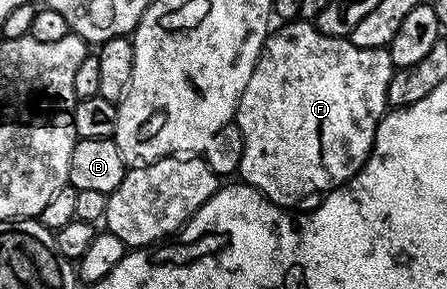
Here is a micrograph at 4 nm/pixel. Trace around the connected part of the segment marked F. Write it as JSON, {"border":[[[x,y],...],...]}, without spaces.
{"border":[[[302,19],[297,21],[288,21],[286,23],[280,24],[278,26],[280,29],[276,31],[268,32],[267,41],[263,45],[263,49],[259,52],[259,58],[257,59],[257,63],[253,67],[253,75],[249,75],[249,83],[245,83],[245,91],[241,95],[241,99],[239,100],[239,106],[237,107],[237,111],[235,112],[234,124],[238,125],[239,130],[241,131],[241,135],[245,139],[245,151],[241,155],[241,163],[239,164],[239,172],[238,176],[242,178],[244,182],[248,185],[252,185],[257,192],[264,193],[265,196],[274,203],[274,205],[281,205],[284,207],[295,207],[291,205],[295,205],[298,203],[302,197],[311,197],[314,193],[319,193],[318,195],[326,195],[331,192],[331,190],[336,189],[338,185],[343,185],[350,179],[352,175],[354,175],[357,170],[362,167],[367,161],[367,156],[371,153],[371,148],[373,147],[373,143],[375,142],[375,132],[377,131],[377,127],[381,123],[381,119],[383,118],[383,114],[388,112],[389,106],[387,103],[387,92],[389,91],[389,79],[393,76],[396,71],[394,63],[391,61],[391,56],[389,55],[389,51],[387,48],[385,49],[362,49],[361,47],[357,47],[354,45],[348,38],[346,37],[330,37],[329,35],[321,35],[321,31],[316,29],[314,24],[309,21],[304,21]]]}

